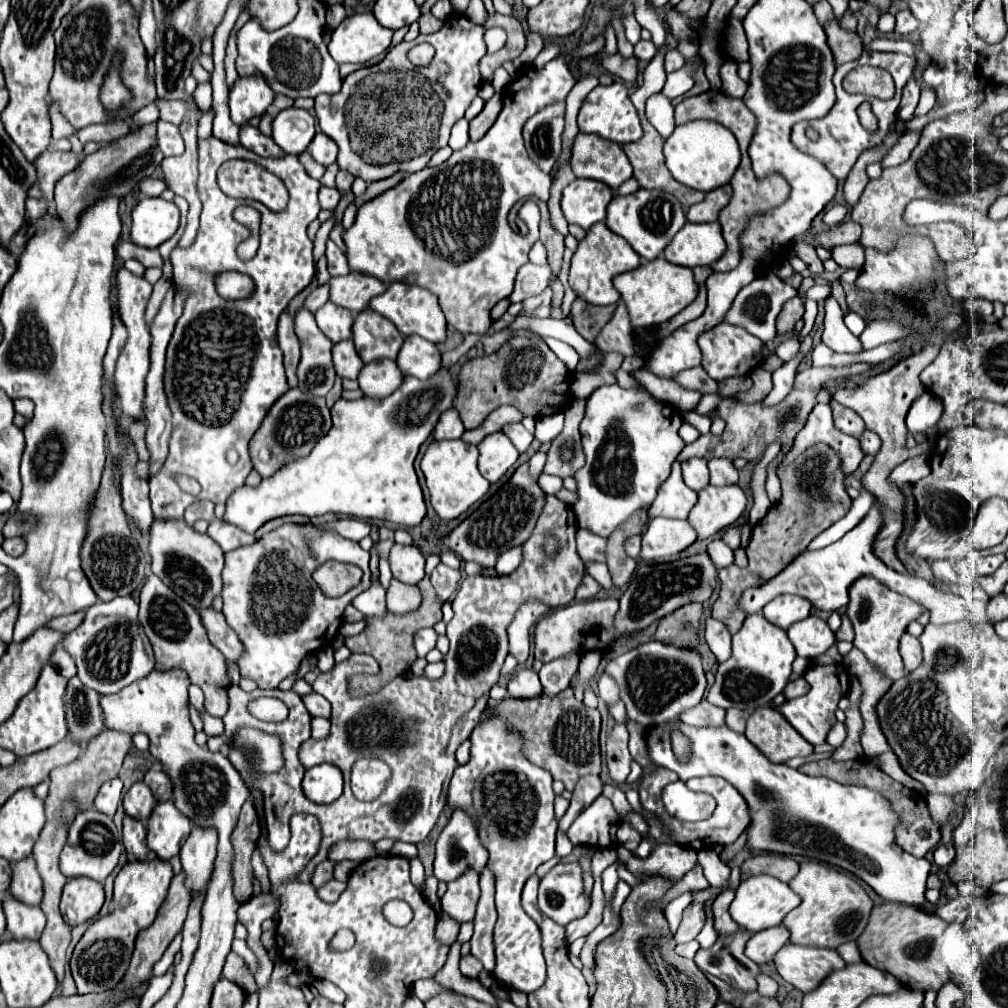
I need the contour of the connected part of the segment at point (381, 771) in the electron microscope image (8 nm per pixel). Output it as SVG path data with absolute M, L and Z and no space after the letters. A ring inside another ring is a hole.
M362 758L353 765L351 773L351 789L353 795L361 801L375 799L383 785L387 783L391 771L386 763L377 758Z

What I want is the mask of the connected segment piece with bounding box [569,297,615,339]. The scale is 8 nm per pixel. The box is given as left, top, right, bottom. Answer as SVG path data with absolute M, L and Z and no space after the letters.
M575 299L573 301L573 305L571 305L571 313L569 313L569 317L571 317L571 321L573 321L573 325L575 325L575 329L577 329L577 333L581 335L581 337L585 337L585 339L595 339L597 335L599 335L599 331L601 331L601 327L611 319L611 309L613 309L615 305L611 305L611 307L595 307L595 305L589 305L589 303L585 303L583 299Z

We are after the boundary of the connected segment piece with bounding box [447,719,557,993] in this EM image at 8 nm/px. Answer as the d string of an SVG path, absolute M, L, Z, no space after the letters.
M487 719L481 721L473 733L471 733L471 759L465 765L459 765L451 777L449 793L447 793L447 805L451 811L465 811L471 819L475 817L477 829L487 833L487 837L481 837L483 847L489 853L489 871L495 877L495 903L497 903L497 925L495 925L495 955L497 965L491 971L493 979L501 983L507 989L517 989L523 993L533 993L545 983L545 957L541 951L541 931L537 923L523 911L521 907L521 889L525 881L535 873L535 869L549 861L555 855L555 835L557 835L557 819L553 813L553 779L551 773L543 771L541 767L529 763L521 753L521 737L515 731L509 731L505 721L501 719Z

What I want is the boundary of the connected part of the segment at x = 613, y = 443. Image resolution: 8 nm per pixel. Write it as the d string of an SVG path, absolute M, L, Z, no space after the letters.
M603 385L591 393L587 399L587 411L581 421L581 437L585 451L585 465L575 473L577 481L577 501L573 503L578 527L591 529L601 537L609 537L617 531L631 515L641 509L649 509L661 481L671 473L671 463L685 447L683 439L677 435L683 417L675 409L675 415L667 413L663 405L655 403L647 391L621 389L619 385Z

